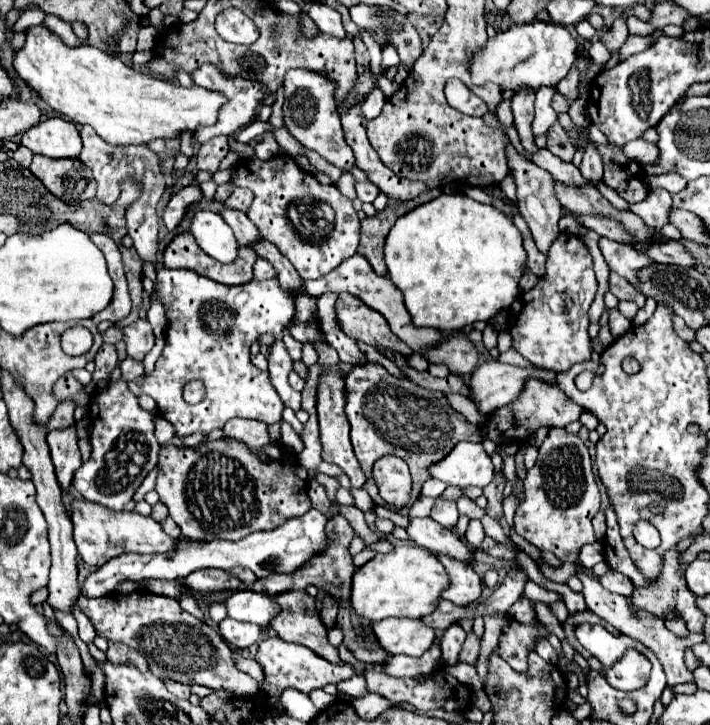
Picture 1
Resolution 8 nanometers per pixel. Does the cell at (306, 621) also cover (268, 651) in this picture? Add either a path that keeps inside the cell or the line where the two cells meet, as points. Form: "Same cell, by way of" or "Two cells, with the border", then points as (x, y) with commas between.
Two cells, with the border (277, 636), (288, 643), (297, 643), (298, 645), (308, 647), (308, 649), (317, 653), (326, 661), (330, 661), (330, 663), (336, 665), (343, 663)

